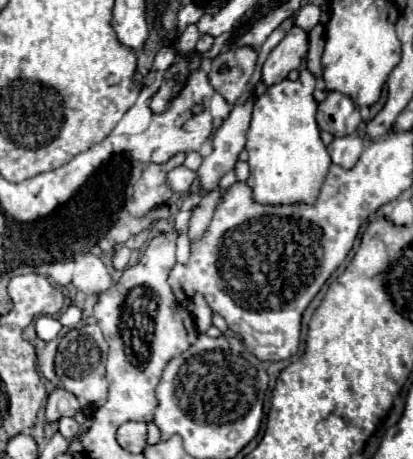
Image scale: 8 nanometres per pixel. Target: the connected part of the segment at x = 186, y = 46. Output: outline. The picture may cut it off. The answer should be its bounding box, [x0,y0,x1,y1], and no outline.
[176,24,200,54]

